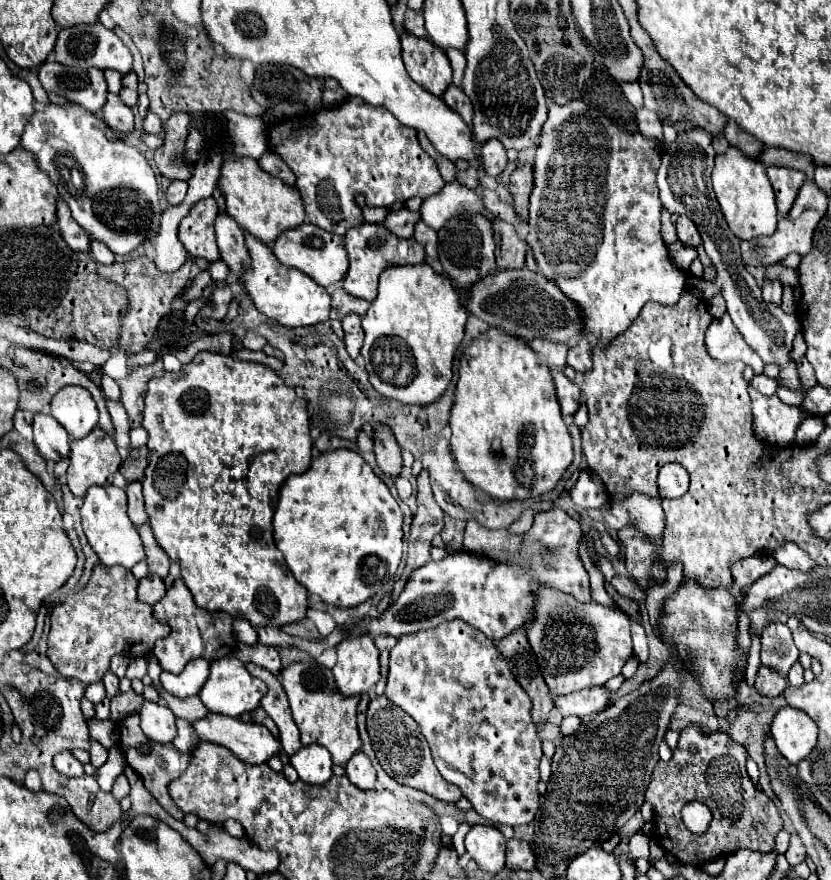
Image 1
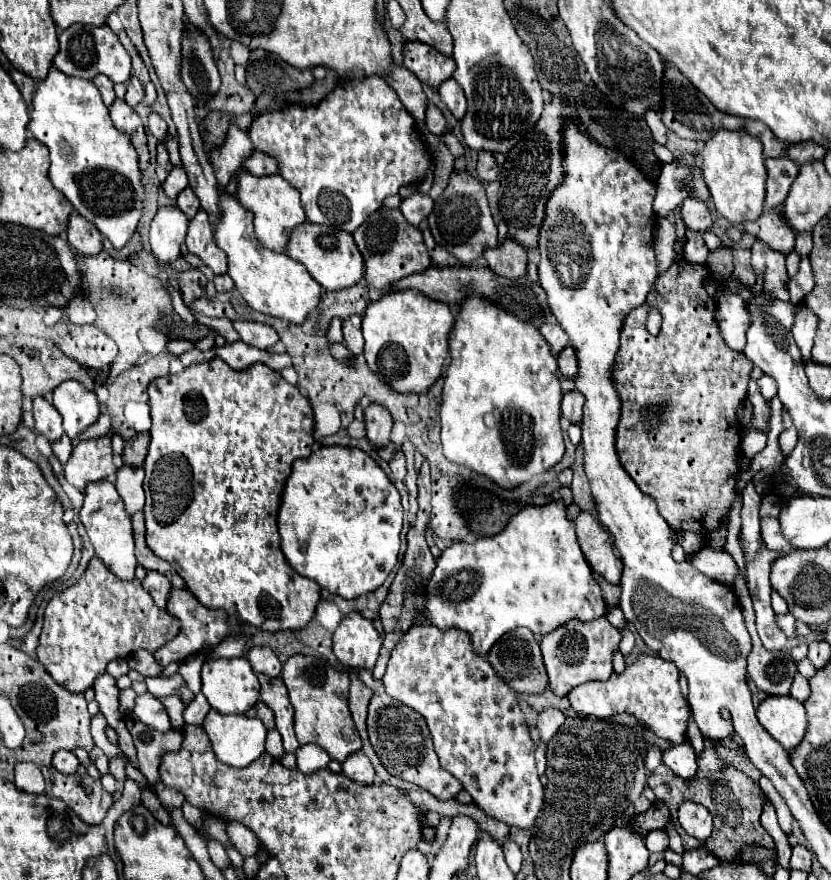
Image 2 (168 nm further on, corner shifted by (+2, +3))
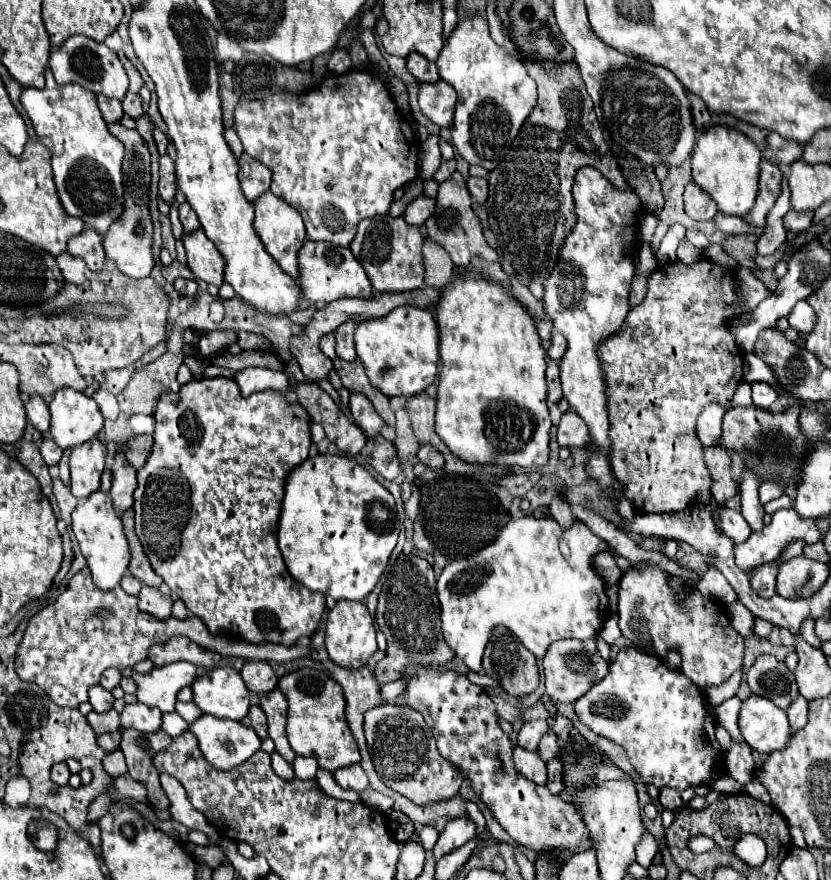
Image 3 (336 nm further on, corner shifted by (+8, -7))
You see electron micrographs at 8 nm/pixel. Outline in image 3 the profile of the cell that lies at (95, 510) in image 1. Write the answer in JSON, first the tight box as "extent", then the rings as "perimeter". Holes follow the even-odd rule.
{"extent":[72,490,130,590],"perimeter":[[[98,490],[90,494],[84,502],[80,502],[72,512],[72,530],[80,544],[80,550],[88,562],[88,568],[92,570],[92,580],[100,590],[112,590],[120,584],[124,572],[128,570],[130,562],[130,546],[128,538],[122,530],[122,520],[112,508],[112,500],[106,492]]]}

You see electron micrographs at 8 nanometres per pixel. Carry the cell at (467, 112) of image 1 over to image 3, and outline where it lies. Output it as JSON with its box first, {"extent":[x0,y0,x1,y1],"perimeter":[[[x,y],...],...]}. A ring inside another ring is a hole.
{"extent":[418,80,456,128],"perimeter":[[[438,80],[436,84],[420,84],[418,94],[420,110],[440,128],[450,128],[454,118],[454,106],[456,106],[456,92],[450,84],[444,80]]]}

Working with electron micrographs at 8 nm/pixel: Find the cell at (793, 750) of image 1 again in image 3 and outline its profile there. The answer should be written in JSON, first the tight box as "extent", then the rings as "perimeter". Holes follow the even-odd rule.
{"extent":[738,696,792,754],"perimeter":[[[750,696],[742,702],[738,726],[748,746],[760,754],[784,750],[792,738],[786,712],[762,696]]]}

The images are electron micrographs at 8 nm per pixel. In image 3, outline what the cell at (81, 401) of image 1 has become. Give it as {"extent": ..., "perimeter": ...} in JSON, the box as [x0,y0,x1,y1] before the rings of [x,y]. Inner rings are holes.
{"extent":[50,388,102,448],"perimeter":[[[72,388],[58,390],[52,398],[50,436],[60,448],[72,448],[92,440],[102,430],[102,414],[94,398]]]}

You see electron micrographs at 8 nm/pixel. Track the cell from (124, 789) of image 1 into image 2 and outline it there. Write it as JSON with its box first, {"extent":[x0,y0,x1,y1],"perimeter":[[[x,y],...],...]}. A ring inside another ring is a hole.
{"extent":[110,756,130,784],"perimeter":[[[116,756],[116,758],[110,758],[110,772],[112,772],[112,776],[116,778],[118,784],[122,784],[122,782],[126,780],[124,768],[126,768],[128,762],[130,762],[128,756]]]}

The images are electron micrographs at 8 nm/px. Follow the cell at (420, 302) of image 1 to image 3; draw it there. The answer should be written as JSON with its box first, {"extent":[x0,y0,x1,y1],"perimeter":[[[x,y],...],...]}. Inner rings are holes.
{"extent":[354,306,438,396],"perimeter":[[[398,306],[384,318],[364,320],[354,334],[358,360],[366,368],[372,386],[386,396],[414,396],[434,384],[438,374],[438,322],[430,310]]]}

